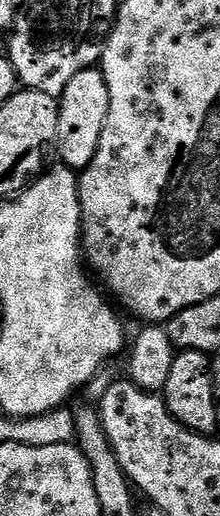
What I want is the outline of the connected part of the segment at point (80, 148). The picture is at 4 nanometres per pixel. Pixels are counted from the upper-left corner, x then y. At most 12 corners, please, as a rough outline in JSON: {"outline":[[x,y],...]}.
{"outline":[[100,68],[84,69],[59,98],[55,153],[86,169],[111,107]]}

